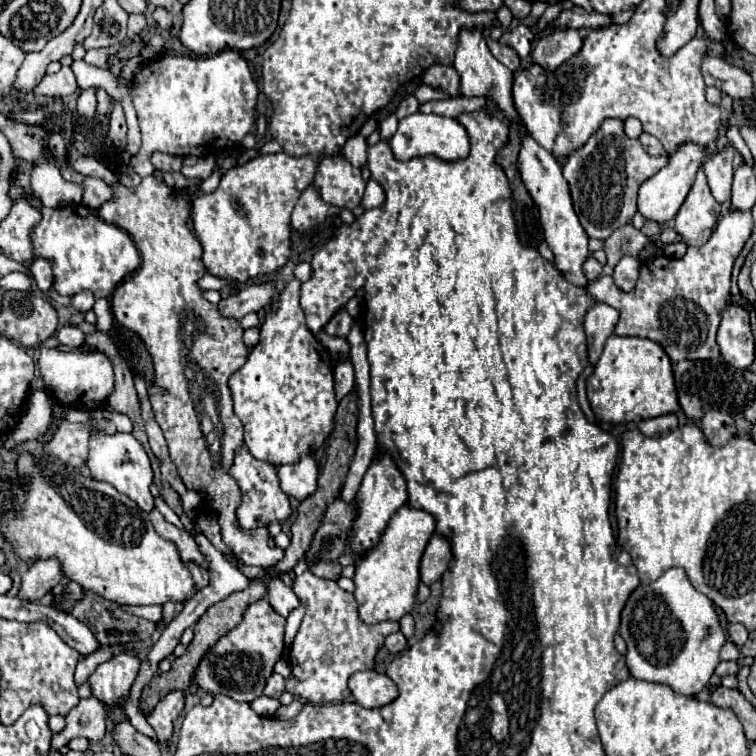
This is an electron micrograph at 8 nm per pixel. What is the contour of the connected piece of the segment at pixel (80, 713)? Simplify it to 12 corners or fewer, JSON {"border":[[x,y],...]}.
{"border":[[80,699],[66,715],[66,727],[52,735],[50,749],[74,737],[102,741],[108,705]]}

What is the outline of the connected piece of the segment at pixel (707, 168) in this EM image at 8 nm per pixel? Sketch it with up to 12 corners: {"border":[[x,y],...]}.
{"border":[[734,149],[706,157],[702,169],[716,201],[730,199]]}

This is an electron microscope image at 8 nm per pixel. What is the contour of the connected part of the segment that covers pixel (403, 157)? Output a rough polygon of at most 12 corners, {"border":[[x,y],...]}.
{"border":[[414,113],[388,141],[400,161],[466,159],[458,119]]}

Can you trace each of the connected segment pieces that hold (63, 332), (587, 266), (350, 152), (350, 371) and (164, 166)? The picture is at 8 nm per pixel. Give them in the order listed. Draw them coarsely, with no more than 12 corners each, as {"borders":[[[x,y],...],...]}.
{"borders":[[[74,325],[56,331],[60,343],[68,347],[84,345],[84,333]],[[594,257],[584,261],[582,269],[588,281],[598,279],[602,273]],[[354,135],[344,155],[354,167],[366,165],[366,139]],[[350,361],[334,367],[336,393],[342,399],[354,385]],[[166,153],[152,155],[160,171],[180,171],[182,159]]]}

